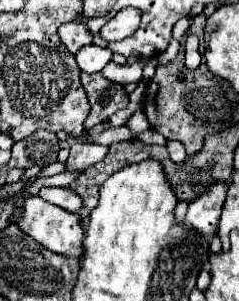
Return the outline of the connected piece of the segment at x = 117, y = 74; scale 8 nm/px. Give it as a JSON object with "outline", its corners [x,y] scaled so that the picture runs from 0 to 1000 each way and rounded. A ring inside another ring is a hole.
{"outline":[[[582,196],[556,216],[490,216],[490,209],[448,209],[423,249],[456,269],[481,269],[506,282],[536,276],[573,276],[598,256],[607,199]]]}

